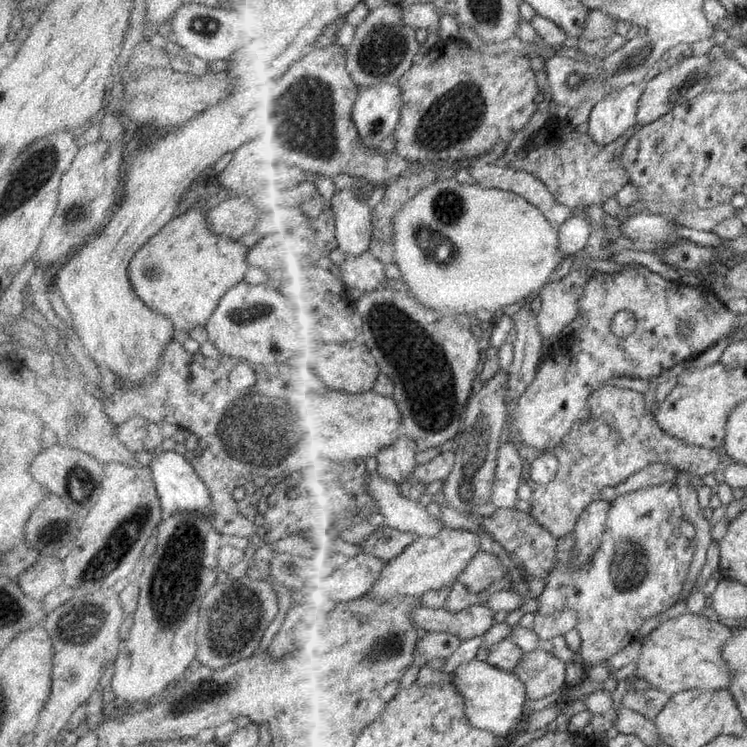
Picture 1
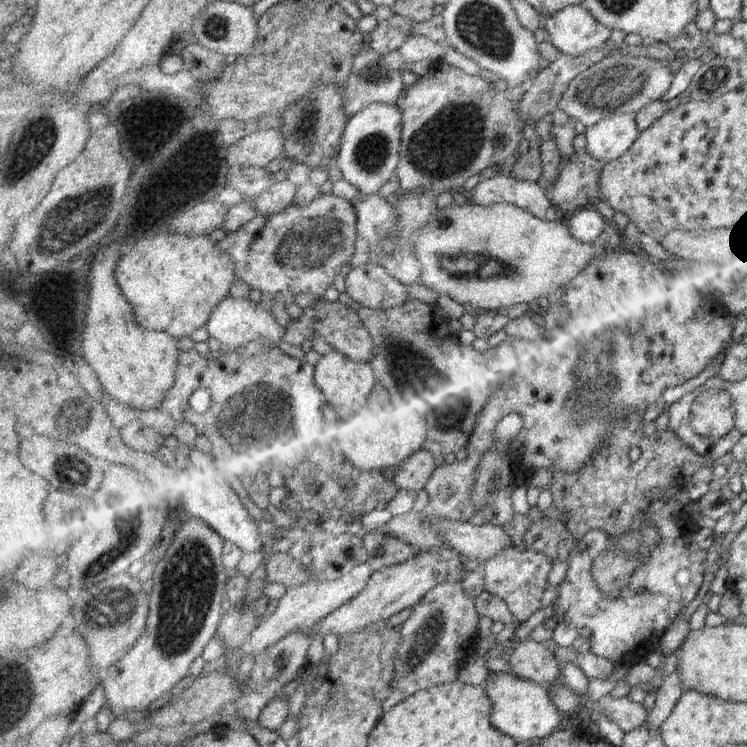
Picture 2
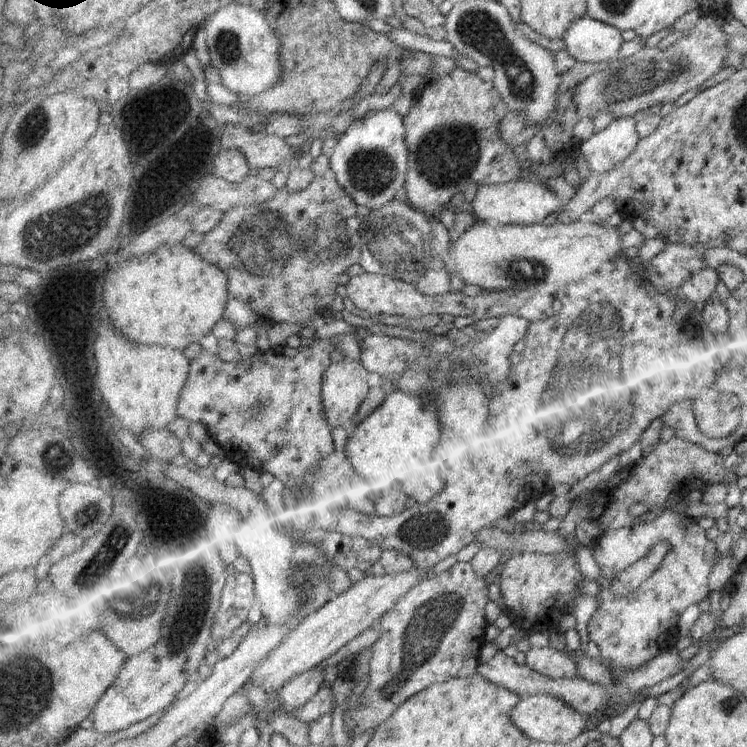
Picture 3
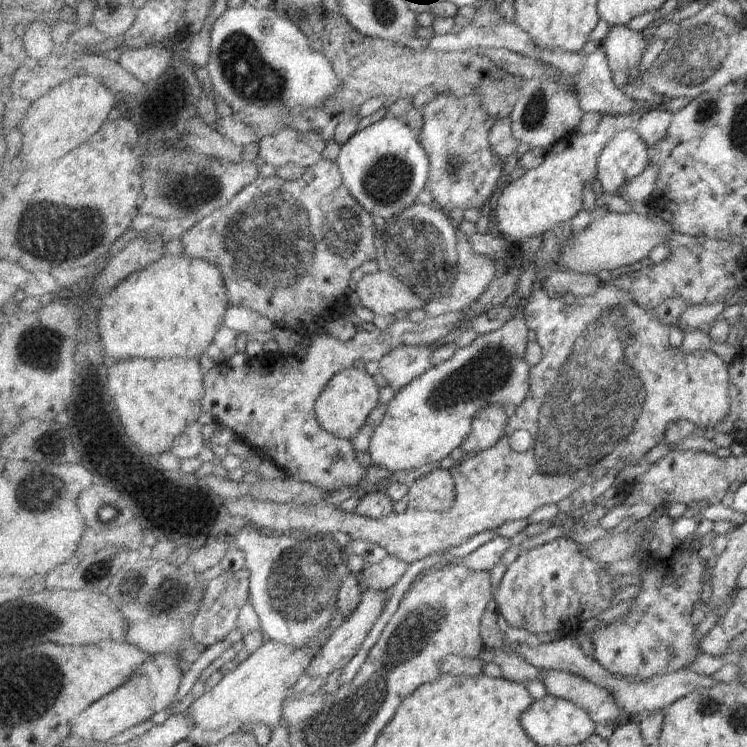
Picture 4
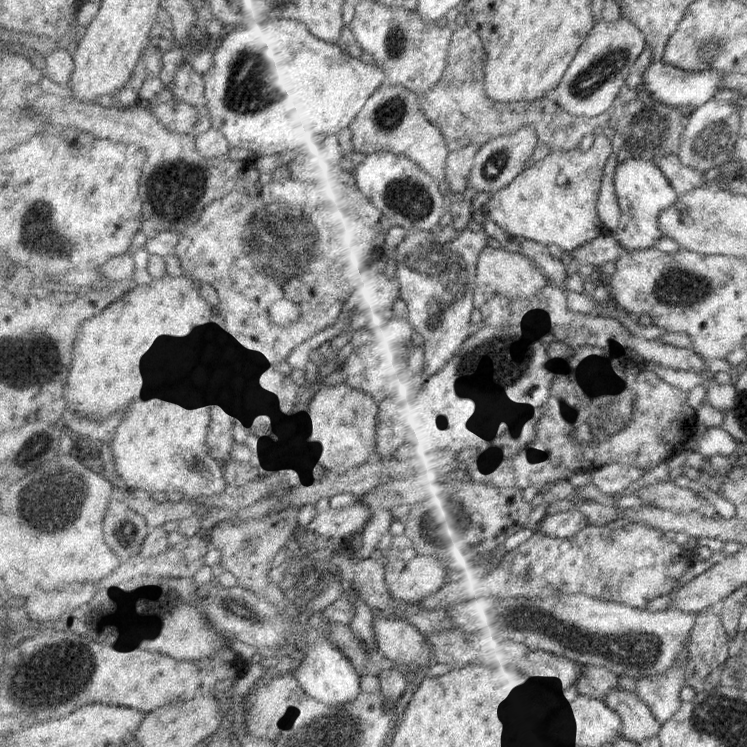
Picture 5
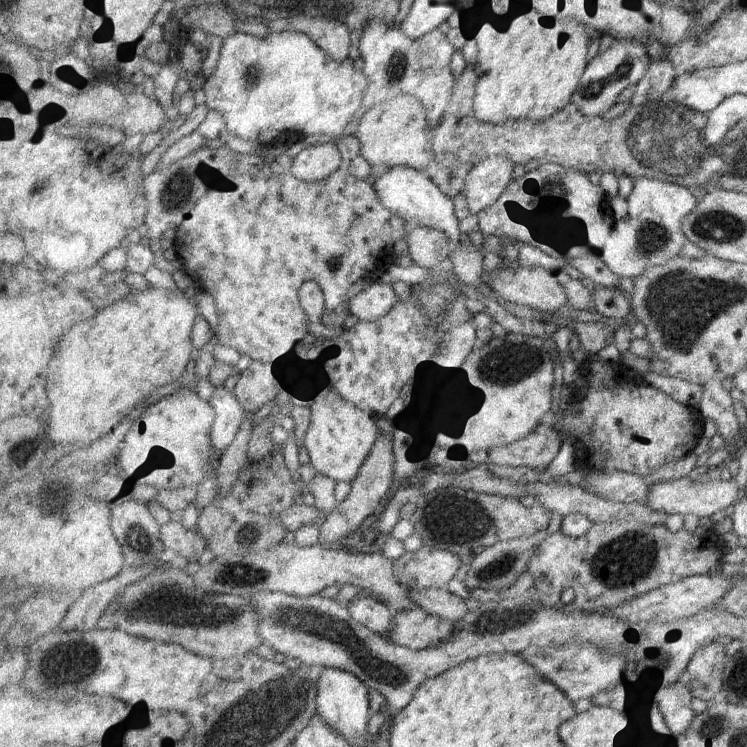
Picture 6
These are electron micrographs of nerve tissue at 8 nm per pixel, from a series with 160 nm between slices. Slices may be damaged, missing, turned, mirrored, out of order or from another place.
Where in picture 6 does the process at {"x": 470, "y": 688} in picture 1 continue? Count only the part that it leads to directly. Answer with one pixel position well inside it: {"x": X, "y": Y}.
{"x": 602, "y": 733}

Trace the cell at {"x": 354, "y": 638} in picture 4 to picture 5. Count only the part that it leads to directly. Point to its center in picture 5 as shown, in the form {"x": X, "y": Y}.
{"x": 412, "y": 582}

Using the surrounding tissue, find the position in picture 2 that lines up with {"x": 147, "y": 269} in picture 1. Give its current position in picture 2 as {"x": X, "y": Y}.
{"x": 141, "y": 264}

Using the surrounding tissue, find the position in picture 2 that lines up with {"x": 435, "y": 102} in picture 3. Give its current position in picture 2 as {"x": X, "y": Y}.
{"x": 436, "y": 101}

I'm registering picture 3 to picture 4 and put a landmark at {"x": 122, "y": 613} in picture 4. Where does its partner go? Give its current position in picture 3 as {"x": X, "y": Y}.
{"x": 129, "y": 609}

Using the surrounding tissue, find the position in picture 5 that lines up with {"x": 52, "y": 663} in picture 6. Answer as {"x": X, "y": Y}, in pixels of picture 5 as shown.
{"x": 54, "y": 668}

